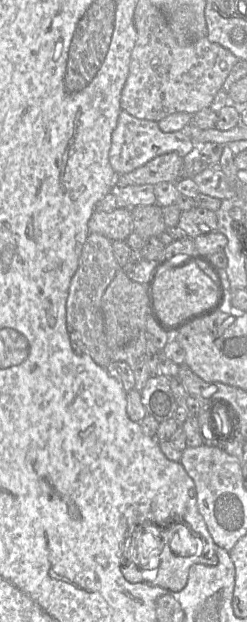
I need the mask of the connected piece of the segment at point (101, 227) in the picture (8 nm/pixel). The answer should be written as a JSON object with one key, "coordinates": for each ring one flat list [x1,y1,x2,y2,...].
{"coordinates":[[116,208,111,212,94,210,89,221,90,233,97,233,113,241,125,241,134,232,132,209]]}

